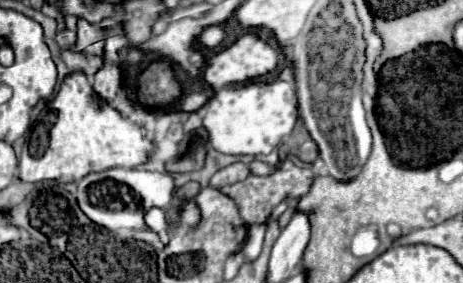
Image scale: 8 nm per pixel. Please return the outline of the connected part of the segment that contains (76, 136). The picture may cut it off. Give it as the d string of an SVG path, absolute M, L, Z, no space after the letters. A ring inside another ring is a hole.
M75 71L65 77L59 93L51 101L51 109L57 115L49 131L49 147L39 155L39 151L23 149L19 157L19 179L25 183L37 181L79 181L93 171L105 171L113 167L135 167L147 161L153 151L153 143L145 139L145 129L123 119L111 105L95 99L89 79Z

